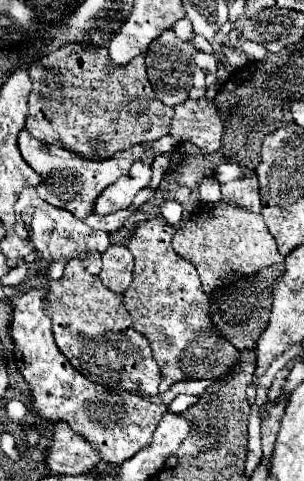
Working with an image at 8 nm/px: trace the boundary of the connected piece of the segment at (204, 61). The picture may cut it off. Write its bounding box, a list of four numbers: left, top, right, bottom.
[193,54,217,84]

